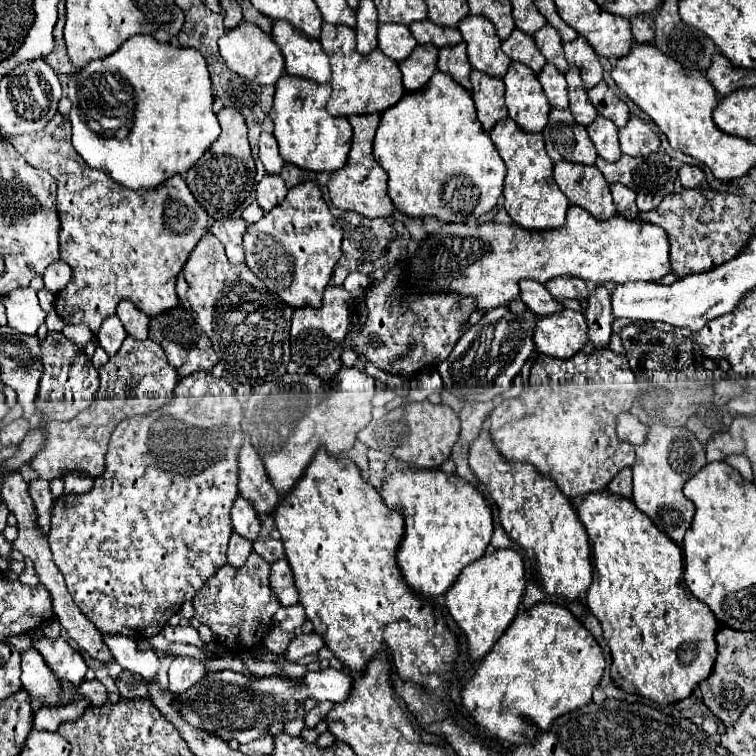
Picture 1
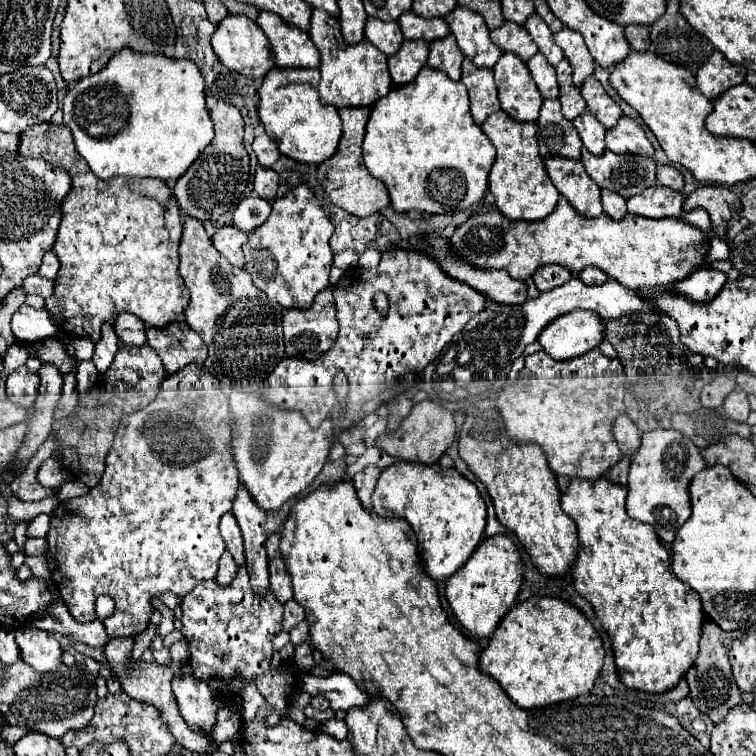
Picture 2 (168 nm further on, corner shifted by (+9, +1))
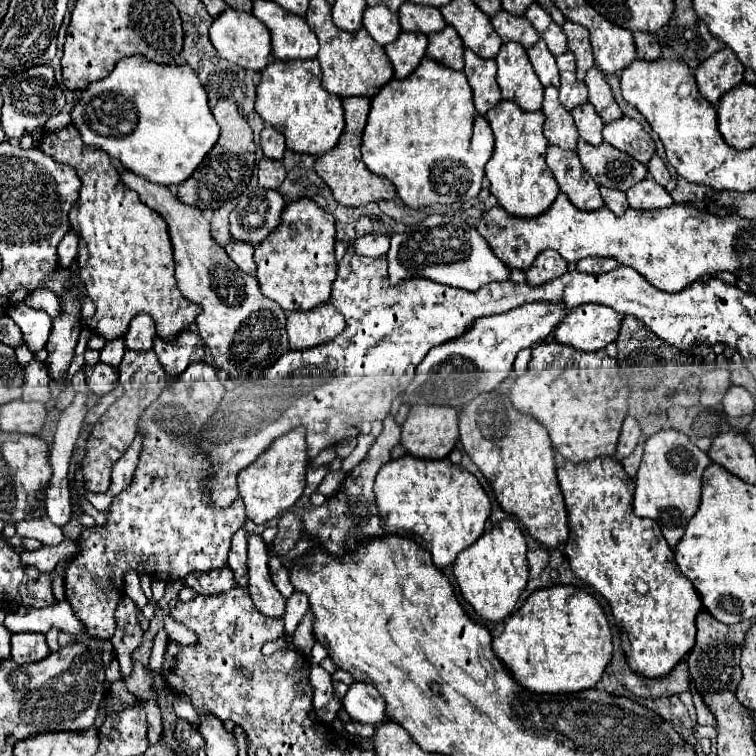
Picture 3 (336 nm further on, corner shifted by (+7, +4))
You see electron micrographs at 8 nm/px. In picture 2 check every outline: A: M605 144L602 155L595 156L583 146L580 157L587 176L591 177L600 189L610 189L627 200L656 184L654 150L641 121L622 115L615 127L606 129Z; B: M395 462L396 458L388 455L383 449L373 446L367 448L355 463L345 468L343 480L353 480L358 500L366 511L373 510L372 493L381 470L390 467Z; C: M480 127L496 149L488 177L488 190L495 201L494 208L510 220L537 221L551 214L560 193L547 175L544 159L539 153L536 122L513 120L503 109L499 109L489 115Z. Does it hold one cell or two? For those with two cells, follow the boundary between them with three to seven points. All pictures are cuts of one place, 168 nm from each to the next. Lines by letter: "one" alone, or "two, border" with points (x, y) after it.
A: two, border (606, 148), (613, 152), (641, 154), (652, 158)
B: two, border (382, 469), (374, 464), (368, 464), (358, 471), (353, 476), (353, 479)
C: one

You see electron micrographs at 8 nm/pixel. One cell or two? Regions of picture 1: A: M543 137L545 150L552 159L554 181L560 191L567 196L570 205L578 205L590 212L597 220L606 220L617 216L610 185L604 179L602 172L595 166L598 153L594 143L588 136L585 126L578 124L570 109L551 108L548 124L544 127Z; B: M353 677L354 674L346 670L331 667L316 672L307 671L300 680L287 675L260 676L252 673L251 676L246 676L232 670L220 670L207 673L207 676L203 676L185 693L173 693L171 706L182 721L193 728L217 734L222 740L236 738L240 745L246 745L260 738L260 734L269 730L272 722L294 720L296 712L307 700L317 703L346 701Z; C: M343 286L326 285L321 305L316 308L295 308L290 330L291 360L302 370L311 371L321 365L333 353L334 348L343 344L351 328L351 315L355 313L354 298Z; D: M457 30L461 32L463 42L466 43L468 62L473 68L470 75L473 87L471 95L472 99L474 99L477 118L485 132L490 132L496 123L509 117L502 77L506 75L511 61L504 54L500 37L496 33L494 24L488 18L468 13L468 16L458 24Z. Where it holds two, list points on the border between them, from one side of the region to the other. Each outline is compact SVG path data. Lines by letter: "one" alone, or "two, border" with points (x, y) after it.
A: two, border (554, 163), (566, 160), (594, 165)
B: one
C: one
D: two, border (472, 69), (478, 69), (484, 73), (501, 78)

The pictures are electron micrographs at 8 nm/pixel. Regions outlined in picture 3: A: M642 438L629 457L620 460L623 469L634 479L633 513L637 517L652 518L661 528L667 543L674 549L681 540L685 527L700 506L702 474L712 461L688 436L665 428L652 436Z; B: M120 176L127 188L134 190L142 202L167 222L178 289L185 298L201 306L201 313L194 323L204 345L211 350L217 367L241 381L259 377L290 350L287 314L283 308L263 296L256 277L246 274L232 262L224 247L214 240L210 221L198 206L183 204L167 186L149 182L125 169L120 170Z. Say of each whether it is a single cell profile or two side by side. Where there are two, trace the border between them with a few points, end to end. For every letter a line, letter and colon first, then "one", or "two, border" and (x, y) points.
A: two, border (645, 441), (643, 443), (643, 453), (634, 478)
B: one

